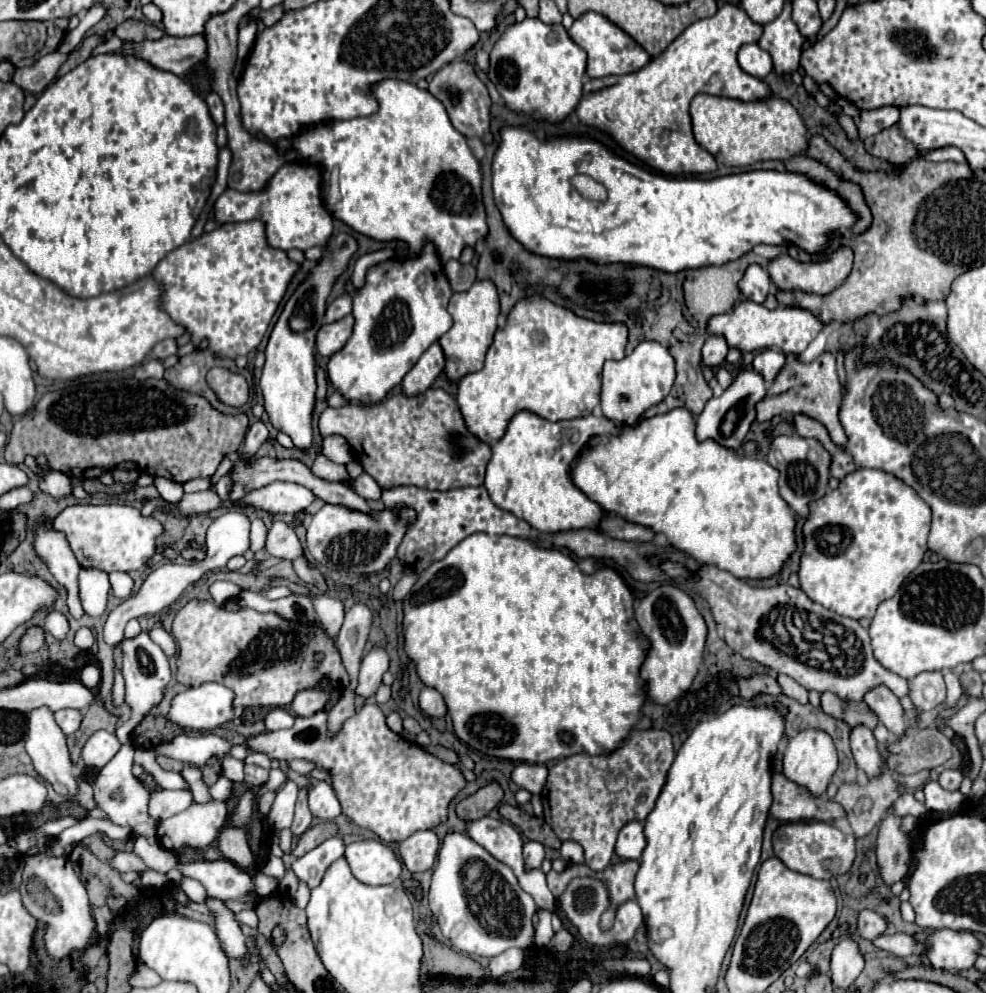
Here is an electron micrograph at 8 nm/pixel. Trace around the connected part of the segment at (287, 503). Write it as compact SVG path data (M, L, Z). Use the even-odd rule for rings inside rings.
M275 481L267 487L251 491L243 503L259 507L269 513L299 513L311 505L315 495L297 483Z

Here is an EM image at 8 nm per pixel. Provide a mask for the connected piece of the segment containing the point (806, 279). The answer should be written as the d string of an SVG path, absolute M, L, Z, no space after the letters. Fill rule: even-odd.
M847 247L835 249L831 253L831 257L825 261L799 263L795 259L791 259L789 255L781 255L781 257L773 259L767 267L771 281L775 283L775 287L779 291L803 291L803 293L815 293L815 295L829 295L831 291L835 291L849 277L851 269L853 269L853 253Z

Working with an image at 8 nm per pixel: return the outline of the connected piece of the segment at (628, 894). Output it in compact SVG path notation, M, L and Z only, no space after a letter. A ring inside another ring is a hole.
M619 861L615 865L609 865L607 869L601 871L601 879L607 881L607 889L611 893L611 901L615 905L633 899L635 897L635 875L639 871L637 861Z

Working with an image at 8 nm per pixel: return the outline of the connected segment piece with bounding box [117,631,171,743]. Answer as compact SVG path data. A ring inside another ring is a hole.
M141 631L137 637L133 639L123 639L121 641L121 649L123 649L123 667L121 673L125 677L125 687L127 687L127 703L131 705L131 719L125 725L117 727L117 737L119 741L127 741L131 743L131 731L141 723L143 715L161 701L163 697L163 689L171 679L171 671L169 671L169 663L165 653L161 651L161 647L157 643L151 641L147 631Z

